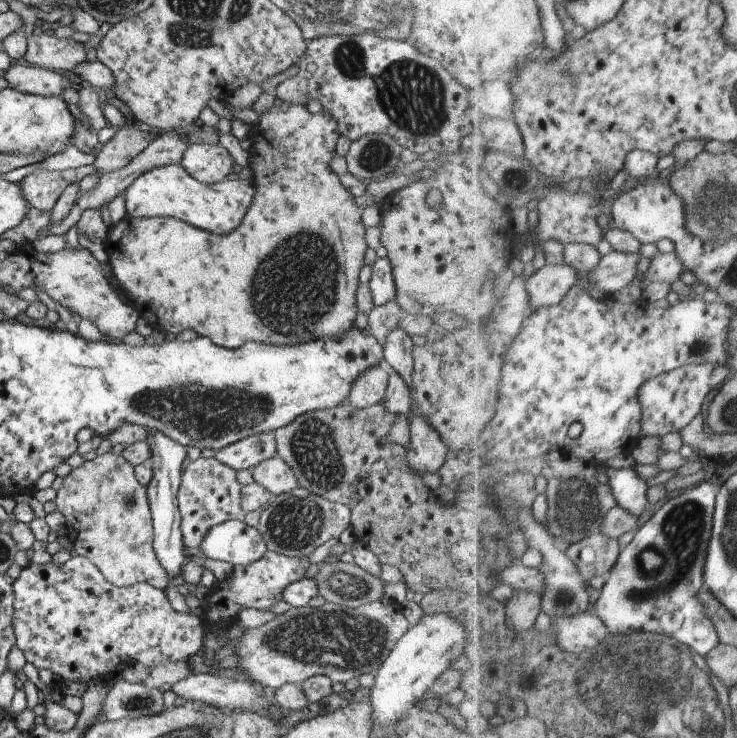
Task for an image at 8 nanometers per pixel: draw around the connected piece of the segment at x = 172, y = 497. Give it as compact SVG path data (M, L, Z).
M148 430L147 444L150 447L151 457L149 462L152 464L152 478L145 487L148 506L152 525L152 550L161 567L168 575L170 584L179 581L179 572L187 560L182 535L180 532L180 515L178 514L176 495L180 486L183 460L187 453L186 447L166 438L158 431Z

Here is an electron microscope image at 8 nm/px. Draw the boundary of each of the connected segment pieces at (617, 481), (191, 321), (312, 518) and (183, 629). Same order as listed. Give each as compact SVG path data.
M634 467L621 468L620 470L607 468L605 472L614 498L624 510L640 515L645 510L651 509L649 498L647 498L649 484L643 478L639 478Z
M276 96L274 98L274 102L268 109L257 113L256 123L249 126L248 139L251 139L253 144L248 150L249 163L247 166L251 169L254 195L237 227L234 227L229 233L215 236L215 234L200 230L175 218L155 216L139 219L126 217L109 228L105 242L102 244L107 253L112 276L117 280L117 289L126 295L132 308L135 308L138 314L141 313L141 316L149 320L149 325L153 324L173 335L185 330L195 330L201 336L209 336L211 342L225 349L235 349L247 340L255 340L255 343L279 344L279 346L299 344L299 340L303 343L320 339L339 341L353 328L358 313L355 299L359 286L358 275L360 268L364 266L364 255L367 250L364 242L366 228L362 223L363 210L355 206L354 197L343 188L339 176L334 174L330 168L330 161L335 156L336 141L340 136L337 124L326 111L321 110L318 114L310 114L300 103L281 101Z
M302 487L295 488L286 494L271 495L259 516L256 530L264 541L266 551L287 557L308 557L309 554L330 539L338 539L339 535L350 524L350 511L346 505L335 503L309 493Z
M79 555L69 558L64 564L53 564L49 561L46 564L34 564L31 562L25 568L21 568L15 579L12 580L12 616L11 627L14 635L14 646L23 654L24 660L32 664L37 670L46 669L52 674L59 676L63 681L81 681L83 684L102 684L109 682L111 676L120 674L122 670L128 671L132 663L138 662L143 666L153 668L156 665L178 661L188 662L191 658L195 658L197 650L202 646L202 639L204 638L204 630L202 628L202 621L194 615L181 614L175 612L171 608L166 594L160 589L154 588L146 583L136 583L127 587L115 587L101 577L99 570L87 561L87 558Z

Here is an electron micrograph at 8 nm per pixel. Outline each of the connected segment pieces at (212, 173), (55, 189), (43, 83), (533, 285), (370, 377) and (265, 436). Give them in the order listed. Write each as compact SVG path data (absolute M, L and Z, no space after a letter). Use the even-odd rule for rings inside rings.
M219 144L187 145L178 164L194 180L205 184L220 182L230 170L238 169L227 150Z
M92 165L53 172L37 168L19 181L20 190L30 207L51 211L63 189L69 183L79 182L85 172L96 174L96 169Z
M13 62L1 77L7 81L11 89L41 97L60 97L61 92L72 86L74 81L63 72L59 73L23 62Z
M565 263L537 270L526 282L532 311L560 304L571 288L578 284L582 274L582 271Z
M383 363L362 371L350 385L343 404L353 409L363 409L382 401L389 370Z
M271 431L250 435L219 451L214 458L234 472L251 470L257 464L275 456L274 437Z

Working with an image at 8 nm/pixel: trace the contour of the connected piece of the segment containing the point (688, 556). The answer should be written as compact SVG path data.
M702 482L694 488L683 490L665 504L659 504L652 517L621 550L619 561L610 571L594 607L595 613L606 623L610 633L652 633L669 636L703 657L720 644L716 627L706 614L706 606L699 599L699 594L707 588L704 571L714 534L717 491L718 488L711 482Z

